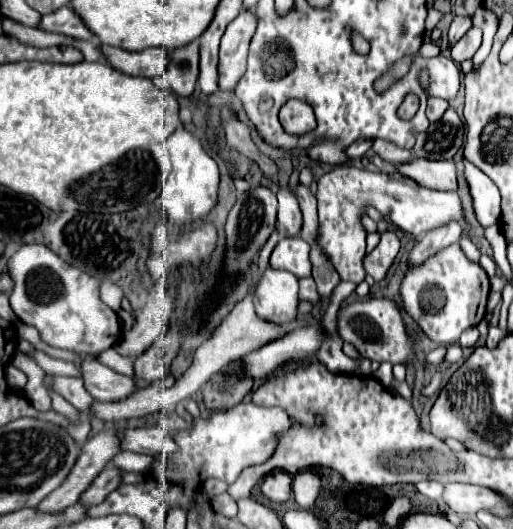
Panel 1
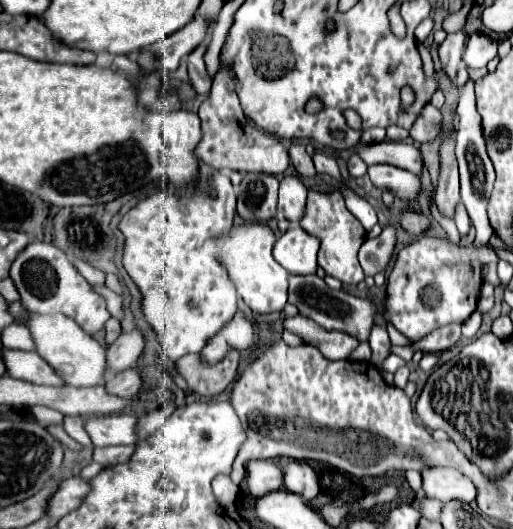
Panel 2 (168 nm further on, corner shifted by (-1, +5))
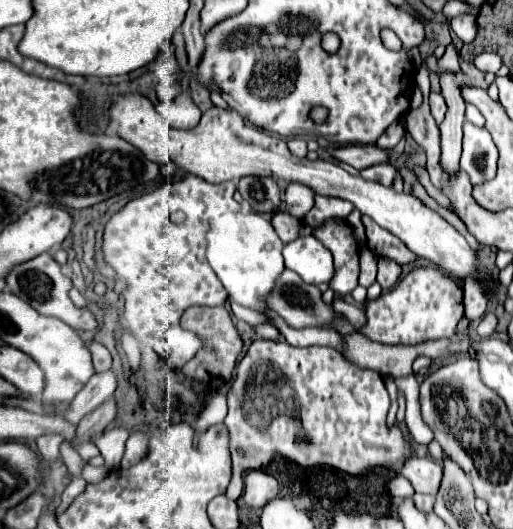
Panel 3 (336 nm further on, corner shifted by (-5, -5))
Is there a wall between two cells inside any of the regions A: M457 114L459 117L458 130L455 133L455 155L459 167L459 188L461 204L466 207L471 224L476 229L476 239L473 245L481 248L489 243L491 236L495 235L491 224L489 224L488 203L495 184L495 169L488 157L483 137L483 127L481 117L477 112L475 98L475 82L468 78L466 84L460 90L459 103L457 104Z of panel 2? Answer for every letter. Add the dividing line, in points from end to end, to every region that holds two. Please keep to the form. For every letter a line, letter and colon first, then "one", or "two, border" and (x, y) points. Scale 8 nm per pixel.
A: one

